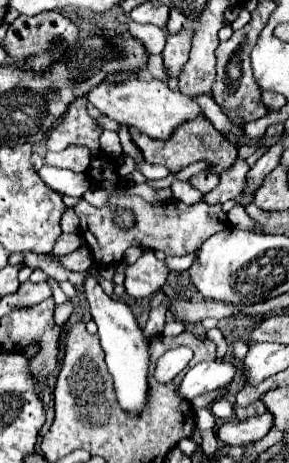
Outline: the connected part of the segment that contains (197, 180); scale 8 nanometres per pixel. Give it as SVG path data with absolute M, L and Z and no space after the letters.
M197 173L189 179L189 183L193 187L197 187L201 193L209 193L219 185L219 175L215 175L215 173Z

